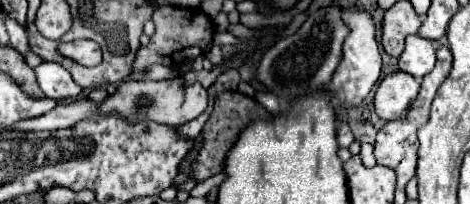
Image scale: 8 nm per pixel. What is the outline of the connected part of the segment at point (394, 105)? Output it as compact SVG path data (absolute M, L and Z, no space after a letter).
M395 72L383 78L375 92L375 110L383 120L405 118L415 102L419 84L411 74Z

